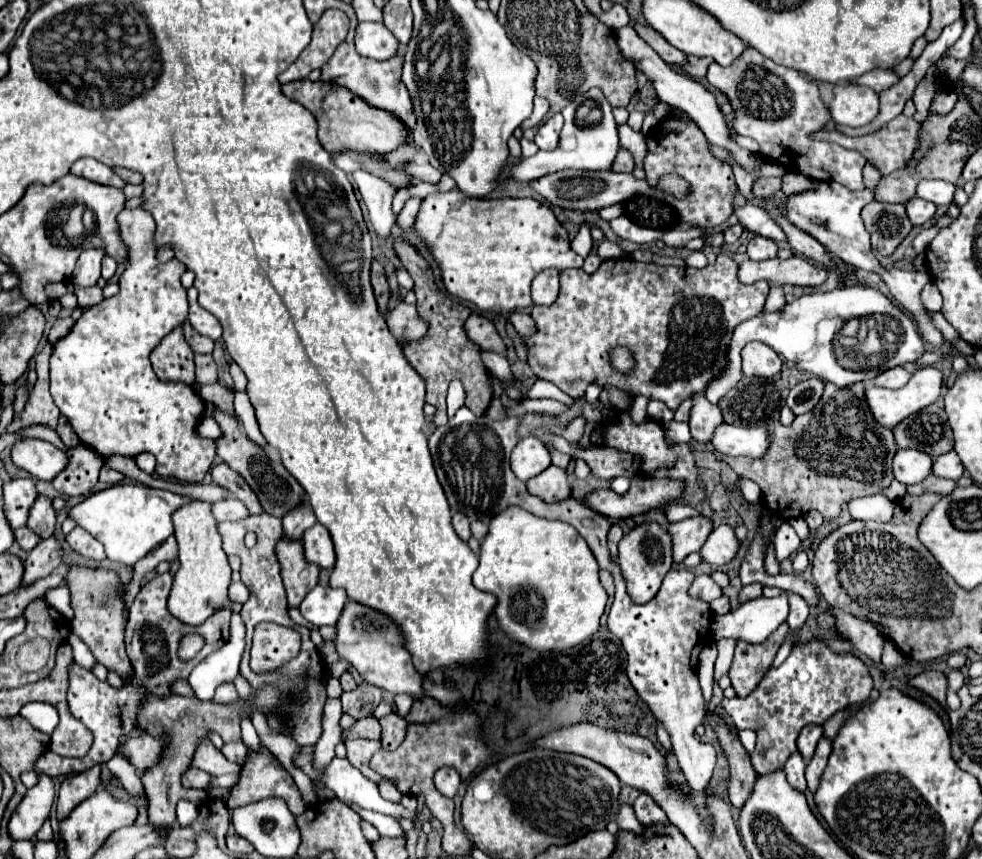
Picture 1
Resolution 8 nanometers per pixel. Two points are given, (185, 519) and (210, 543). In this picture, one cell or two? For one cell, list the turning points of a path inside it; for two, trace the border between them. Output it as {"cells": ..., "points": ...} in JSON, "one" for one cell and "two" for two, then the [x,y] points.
{"cells":"one","points":[[199,531]]}

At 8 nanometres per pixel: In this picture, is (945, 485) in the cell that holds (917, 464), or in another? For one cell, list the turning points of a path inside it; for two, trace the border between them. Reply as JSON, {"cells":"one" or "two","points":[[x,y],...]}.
{"cells":"two","points":[[907,485],[915,485],[924,482],[925,478],[927,476],[930,476],[932,473]]}

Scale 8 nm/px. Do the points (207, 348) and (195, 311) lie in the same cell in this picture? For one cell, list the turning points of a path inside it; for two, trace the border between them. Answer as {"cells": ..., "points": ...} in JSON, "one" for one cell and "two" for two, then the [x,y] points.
{"cells":"two","points":[[186,321],[191,323],[195,332],[208,336],[214,341]]}

